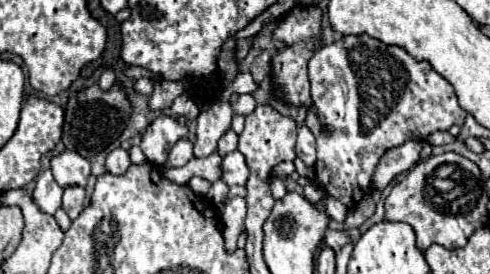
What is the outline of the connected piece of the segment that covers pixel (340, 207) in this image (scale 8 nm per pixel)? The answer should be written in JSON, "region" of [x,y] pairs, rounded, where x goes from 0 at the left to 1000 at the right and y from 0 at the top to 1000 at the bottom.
{"region":[[[665,723],[665,781],[686,810],[702,810],[706,781],[710,781],[710,759],[682,723]]]}

